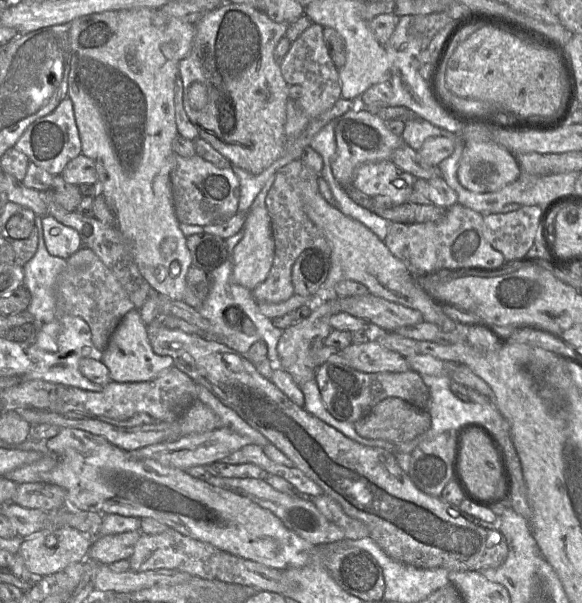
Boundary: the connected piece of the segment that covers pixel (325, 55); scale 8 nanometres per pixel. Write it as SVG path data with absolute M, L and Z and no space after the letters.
M312 23L291 47L280 63L283 79L289 86L300 86L302 95L298 103L309 118L317 118L331 109L341 98L341 81L323 39L323 27Z

